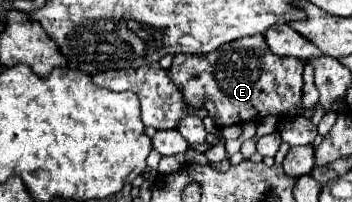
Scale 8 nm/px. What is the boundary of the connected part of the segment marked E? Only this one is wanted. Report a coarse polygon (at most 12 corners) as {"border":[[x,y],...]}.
{"border":[[263,35],[169,73],[215,125],[297,115],[305,63]]}

